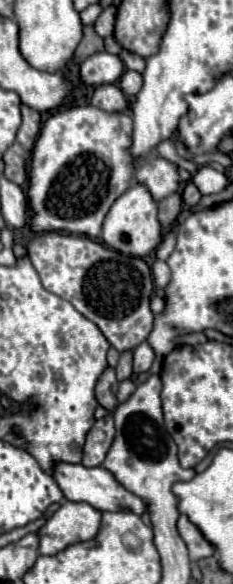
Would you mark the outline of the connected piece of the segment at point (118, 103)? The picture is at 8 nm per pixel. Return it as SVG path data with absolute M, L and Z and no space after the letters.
M117 84L97 86L93 92L93 98L91 98L91 104L105 112L125 112L129 108L127 96L121 92L121 88Z

